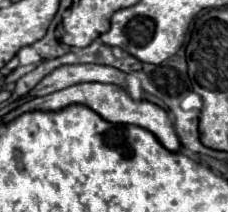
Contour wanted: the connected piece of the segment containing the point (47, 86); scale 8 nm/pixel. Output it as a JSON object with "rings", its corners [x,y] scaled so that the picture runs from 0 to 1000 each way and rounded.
{"rings":[[[276,307],[250,316],[232,344],[189,363],[189,382],[136,429],[136,448],[215,448],[259,420],[338,401],[338,392],[382,392],[382,382],[434,382],[434,392],[504,392],[522,410],[557,410],[548,344],[469,316],[469,307]]]}

